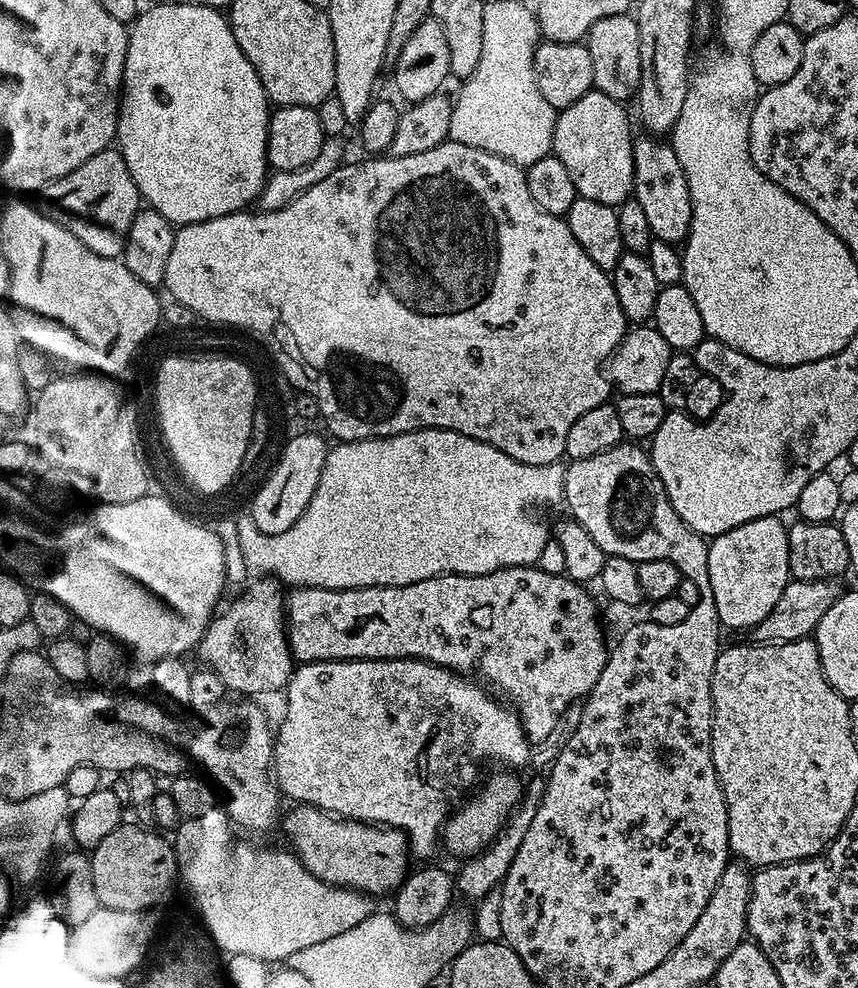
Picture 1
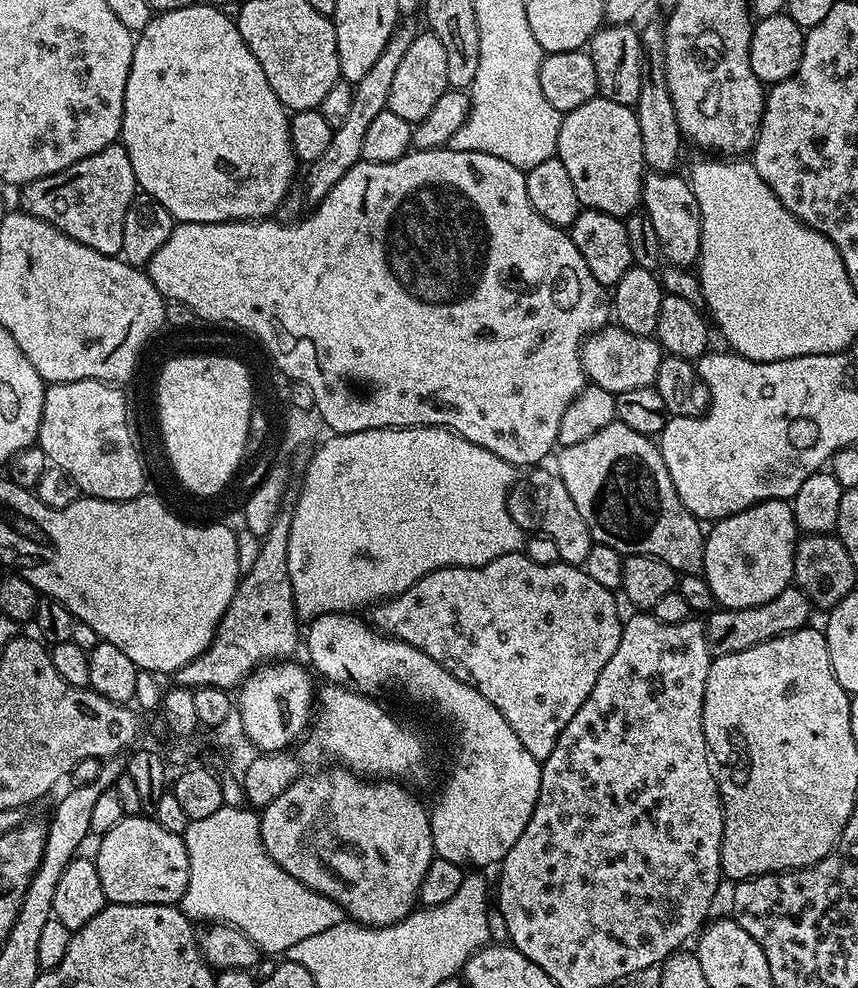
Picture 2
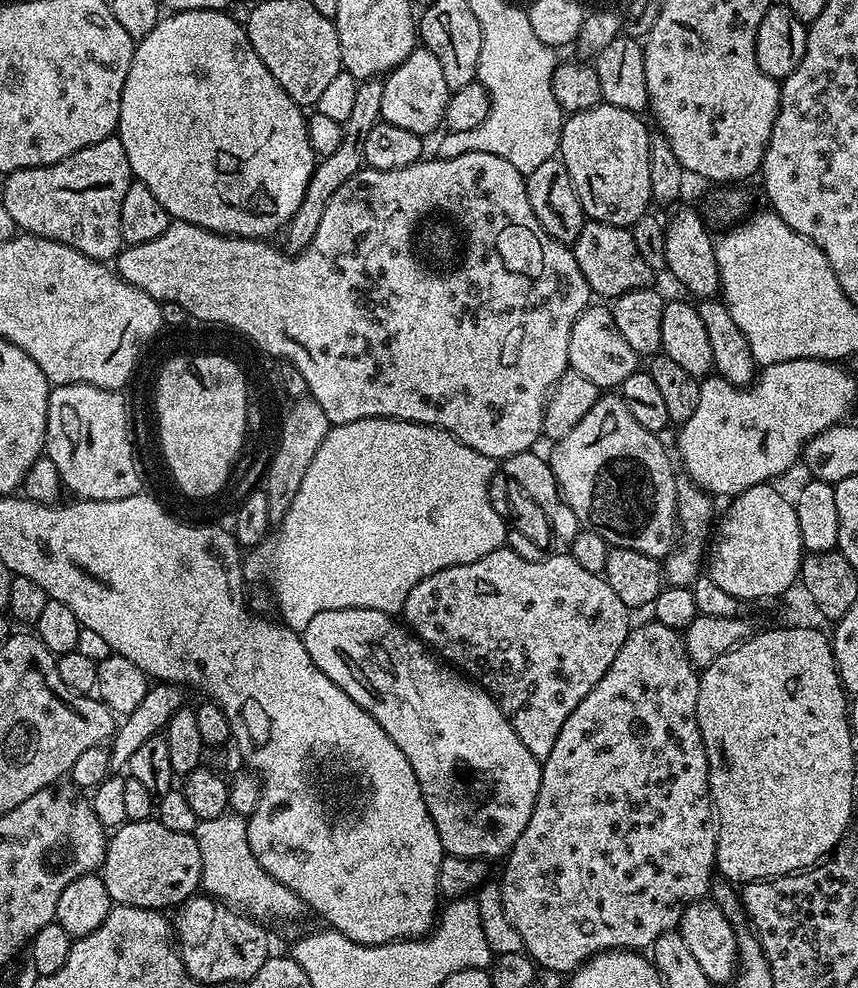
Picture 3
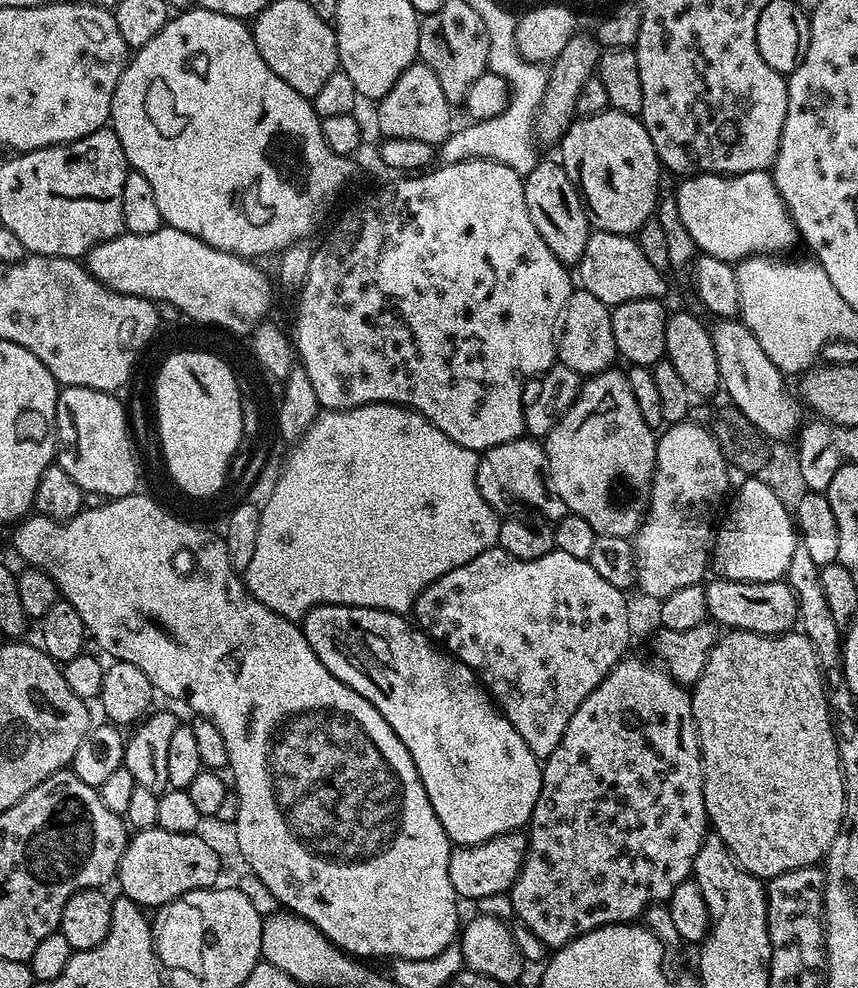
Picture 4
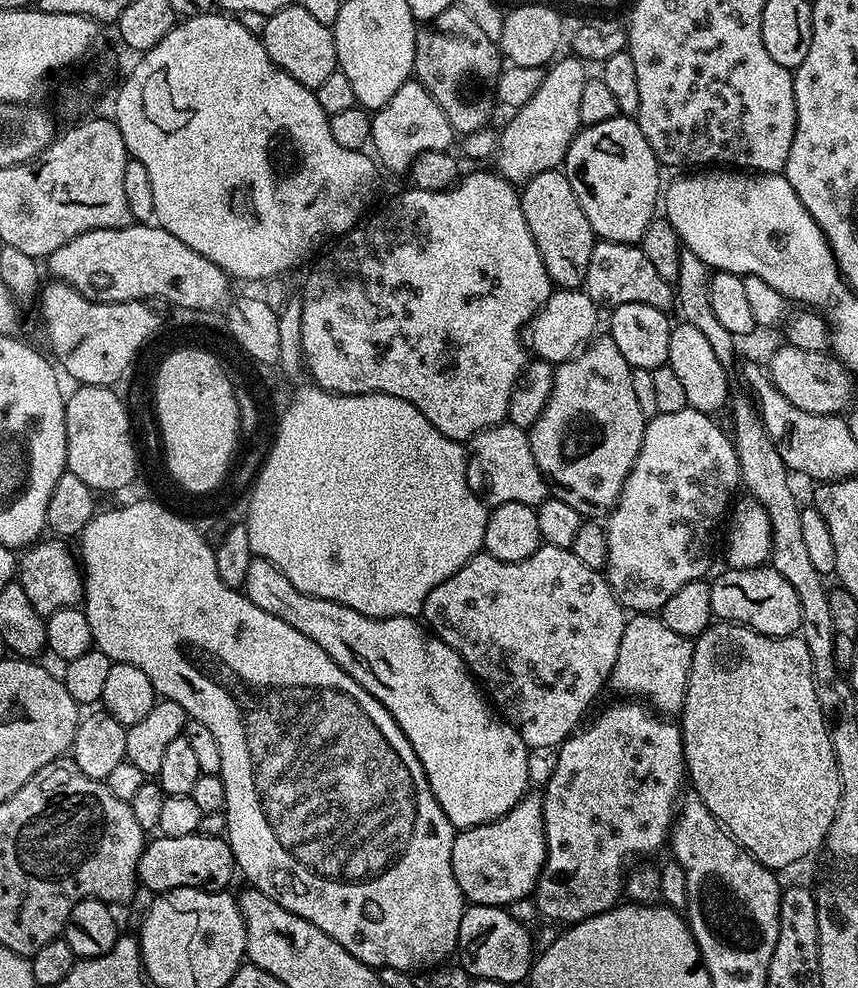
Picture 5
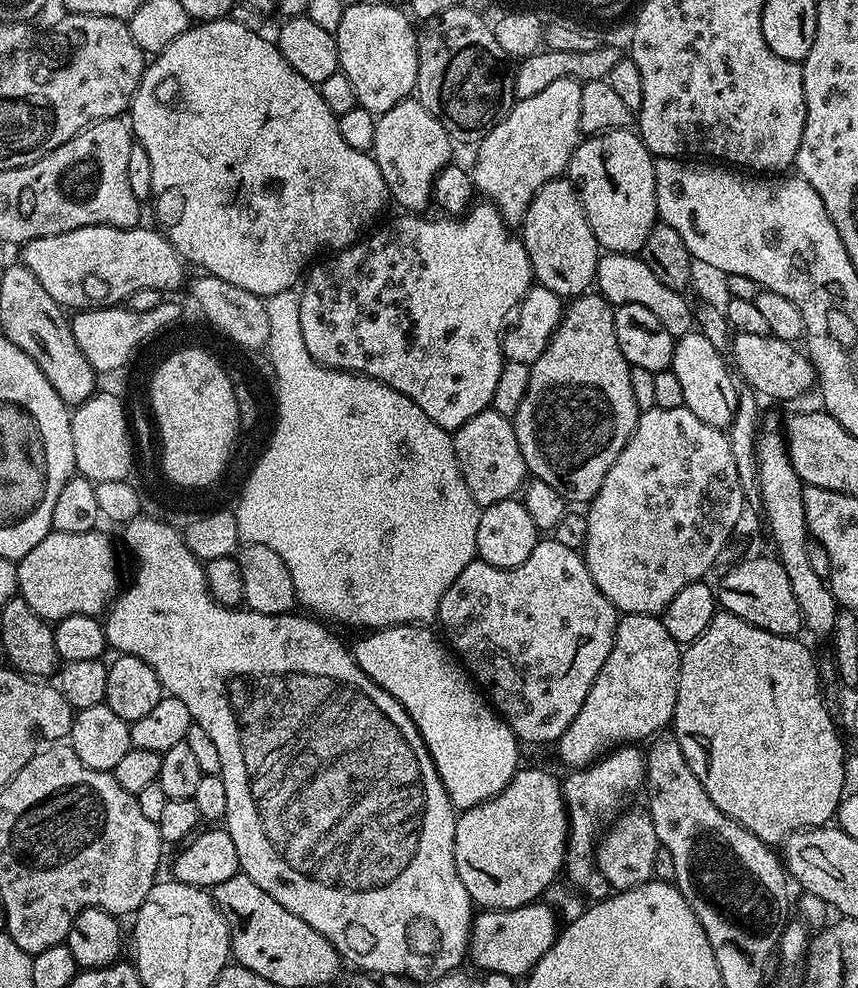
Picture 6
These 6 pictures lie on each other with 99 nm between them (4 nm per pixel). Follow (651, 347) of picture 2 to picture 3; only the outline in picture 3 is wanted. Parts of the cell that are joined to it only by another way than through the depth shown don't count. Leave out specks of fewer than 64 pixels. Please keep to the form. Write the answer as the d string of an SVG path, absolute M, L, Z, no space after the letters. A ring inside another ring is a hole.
M600 302L589 303L584 309L584 313L576 319L574 326L570 330L570 346L568 347L568 362L571 371L582 374L594 382L602 390L619 389L630 374L638 370L638 357L634 350L626 343L626 338L618 331L618 326L614 326L614 314L611 307L604 308Z

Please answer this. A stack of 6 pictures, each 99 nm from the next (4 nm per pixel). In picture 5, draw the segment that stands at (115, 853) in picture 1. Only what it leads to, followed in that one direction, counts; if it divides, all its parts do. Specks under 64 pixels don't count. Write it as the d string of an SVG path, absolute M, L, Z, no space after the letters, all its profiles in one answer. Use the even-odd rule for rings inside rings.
M197 834L186 838L170 838L169 836L157 835L156 841L149 843L138 862L136 875L141 885L149 884L153 893L170 892L173 888L203 888L205 890L224 890L229 887L232 875L237 875L236 859L230 850L227 839L220 836L204 836Z

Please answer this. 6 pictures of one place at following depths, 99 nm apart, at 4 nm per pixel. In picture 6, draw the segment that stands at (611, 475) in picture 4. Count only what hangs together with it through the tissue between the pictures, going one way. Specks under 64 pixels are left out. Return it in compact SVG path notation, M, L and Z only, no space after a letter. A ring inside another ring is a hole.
M585 294L577 296L564 309L560 325L550 338L546 350L530 366L530 386L522 406L518 406L512 420L518 434L518 446L529 473L535 479L554 486L565 501L587 505L602 490L610 466L622 454L630 434L636 428L636 419L642 409L634 402L634 390L630 386L630 365L618 346L618 334L614 334L616 308L605 296Z

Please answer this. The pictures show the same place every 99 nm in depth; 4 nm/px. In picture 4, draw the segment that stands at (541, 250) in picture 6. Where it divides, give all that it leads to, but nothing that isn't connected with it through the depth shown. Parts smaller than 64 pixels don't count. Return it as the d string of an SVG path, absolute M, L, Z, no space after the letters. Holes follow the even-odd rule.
M541 159L534 166L534 170L530 170L530 174L523 177L526 210L530 210L534 230L542 234L542 242L550 246L554 258L558 258L558 262L563 264L576 266L586 250L586 242L590 235L588 211L584 209L580 192L574 186L574 182L570 182L563 163L553 160Z

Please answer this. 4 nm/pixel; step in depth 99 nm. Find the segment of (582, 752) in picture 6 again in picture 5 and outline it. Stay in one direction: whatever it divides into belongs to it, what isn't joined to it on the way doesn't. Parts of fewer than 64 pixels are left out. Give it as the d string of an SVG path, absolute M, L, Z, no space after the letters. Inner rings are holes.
M636 614L625 623L622 630L622 646L618 646L618 658L610 677L610 688L621 692L624 698L639 698L647 702L657 713L672 718L684 711L686 690L690 678L693 641L682 634L674 634L670 626L660 621L656 614Z

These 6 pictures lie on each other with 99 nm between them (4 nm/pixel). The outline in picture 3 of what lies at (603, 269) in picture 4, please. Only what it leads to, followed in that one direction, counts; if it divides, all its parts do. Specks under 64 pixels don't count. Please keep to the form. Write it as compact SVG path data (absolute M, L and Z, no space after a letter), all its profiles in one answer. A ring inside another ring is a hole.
M588 220L578 234L576 243L571 245L574 258L578 262L578 270L582 270L582 278L590 286L593 297L615 298L630 290L647 288L653 283L654 273L642 254L638 254L638 246L634 243L631 231L618 226L610 226L606 222Z

